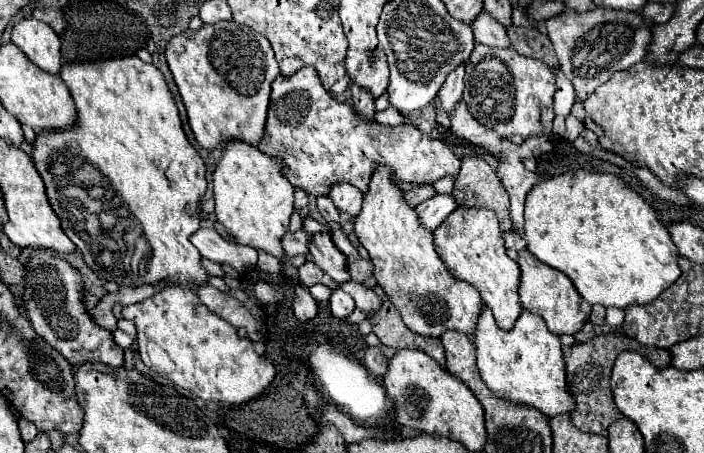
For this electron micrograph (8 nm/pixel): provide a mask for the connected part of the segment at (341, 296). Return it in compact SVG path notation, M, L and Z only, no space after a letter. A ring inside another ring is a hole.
M334 290L330 296L330 310L336 318L346 318L354 310L354 300L344 290Z

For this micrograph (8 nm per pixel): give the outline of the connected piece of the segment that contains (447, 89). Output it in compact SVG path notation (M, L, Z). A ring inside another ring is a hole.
M460 66L460 70L450 72L442 90L438 92L438 100L448 114L452 114L458 102L462 100L462 90L464 90L464 66Z

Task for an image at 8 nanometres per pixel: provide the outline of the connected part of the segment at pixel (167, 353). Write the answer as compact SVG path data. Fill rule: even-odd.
M166 286L144 302L124 306L122 316L136 324L142 362L202 400L228 404L248 402L276 374L274 366L254 352L252 342L240 338L230 322L210 312L190 286Z

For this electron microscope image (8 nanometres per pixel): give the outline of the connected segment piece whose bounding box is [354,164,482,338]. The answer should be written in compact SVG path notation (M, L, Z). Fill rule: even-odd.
M380 164L378 168L374 168L372 178L370 178L370 188L364 194L364 206L362 206L360 214L354 216L354 234L370 254L370 260L374 264L376 282L384 288L388 300L396 306L404 324L412 332L426 334L432 338L440 338L440 334L446 330L474 334L474 320L478 320L478 314L482 308L480 294L474 286L470 286L468 282L458 280L450 274L444 260L438 256L438 252L434 248L432 230L428 230L420 224L416 210L406 202L402 188L394 182L394 170L390 170L390 166ZM424 298L430 298L430 306L418 306L418 300L424 300Z

